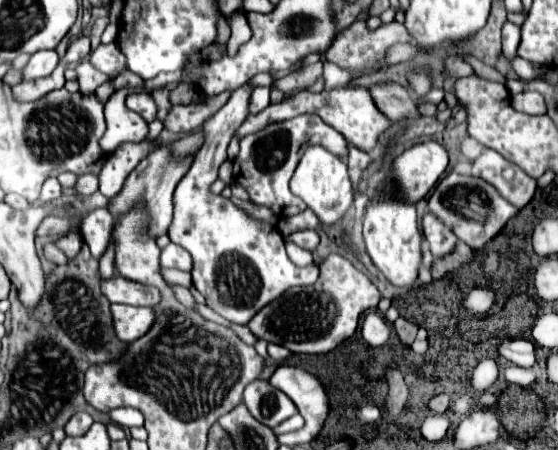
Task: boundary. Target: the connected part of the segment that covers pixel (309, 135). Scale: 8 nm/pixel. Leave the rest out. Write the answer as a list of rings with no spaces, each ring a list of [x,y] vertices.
[[[302,114],[292,120],[268,124],[264,130],[258,130],[254,134],[246,134],[240,140],[238,156],[234,158],[234,182],[242,184],[248,190],[250,200],[254,204],[268,206],[280,218],[302,212],[306,208],[306,204],[296,194],[292,194],[290,178],[298,166],[300,150],[302,150],[302,146],[306,146],[306,142],[308,144],[316,142],[320,146],[326,146],[330,152],[334,152],[338,156],[346,156],[346,152],[348,152],[348,142],[344,140],[344,136],[340,132],[330,128],[320,116]]]

